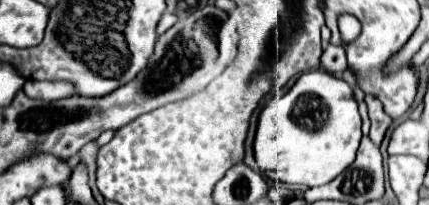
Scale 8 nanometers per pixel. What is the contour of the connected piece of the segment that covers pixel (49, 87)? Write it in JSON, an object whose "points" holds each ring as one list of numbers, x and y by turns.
{"points":[[27,81,23,91,29,99,41,99,41,101,57,101,79,95,77,87,67,81]]}

